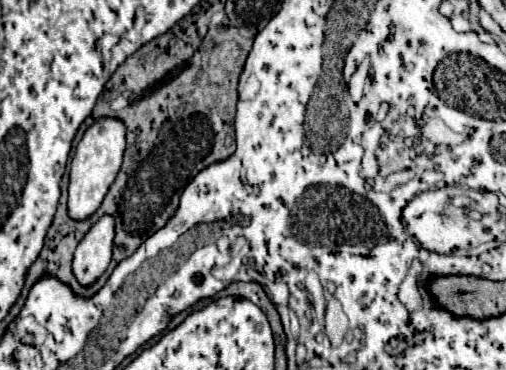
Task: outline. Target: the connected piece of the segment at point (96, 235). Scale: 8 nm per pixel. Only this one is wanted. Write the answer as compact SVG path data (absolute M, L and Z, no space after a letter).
M103 216L81 240L73 258L73 274L81 286L91 286L107 270L111 262L111 246L115 236L115 222Z

